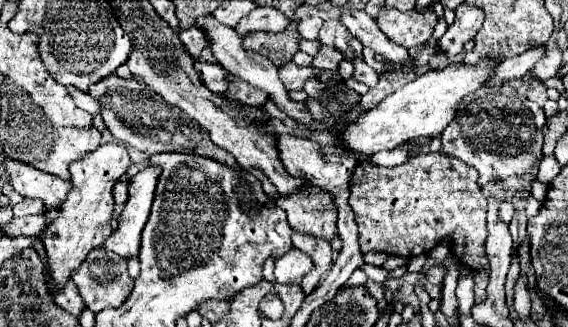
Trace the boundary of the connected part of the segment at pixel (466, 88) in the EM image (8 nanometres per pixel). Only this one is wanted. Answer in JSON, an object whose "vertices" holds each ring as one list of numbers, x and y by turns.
{"vertices":[[485,56,473,66,457,62,449,64,443,70,429,70,417,76,413,82,407,82,403,88,387,96,379,106,371,108,369,114,363,114,361,118,357,118,357,122,351,122,343,134,345,148,353,148,353,152,361,160,365,160,365,156,373,152,393,150,407,140,441,134,441,130,445,130,451,124,453,112,457,110,463,96,483,88,491,80,491,74,495,72,497,66,499,60]]}

